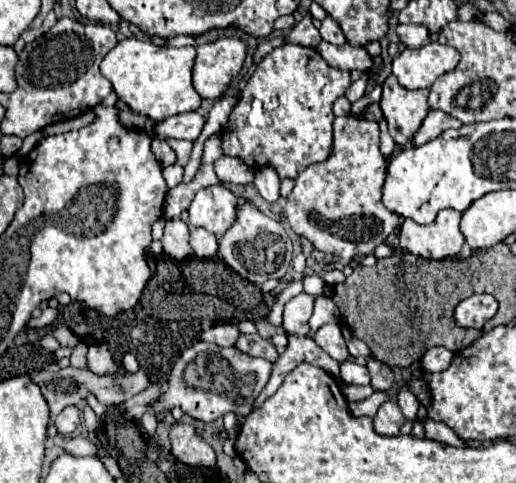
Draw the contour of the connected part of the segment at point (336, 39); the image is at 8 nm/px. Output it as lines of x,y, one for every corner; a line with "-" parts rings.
326,16
326,18
322,20
320,34
322,34
322,38
324,38
326,42
330,42
330,44
338,44
338,46
346,44
346,38
344,38
344,34
342,34
340,26
338,26
330,16

